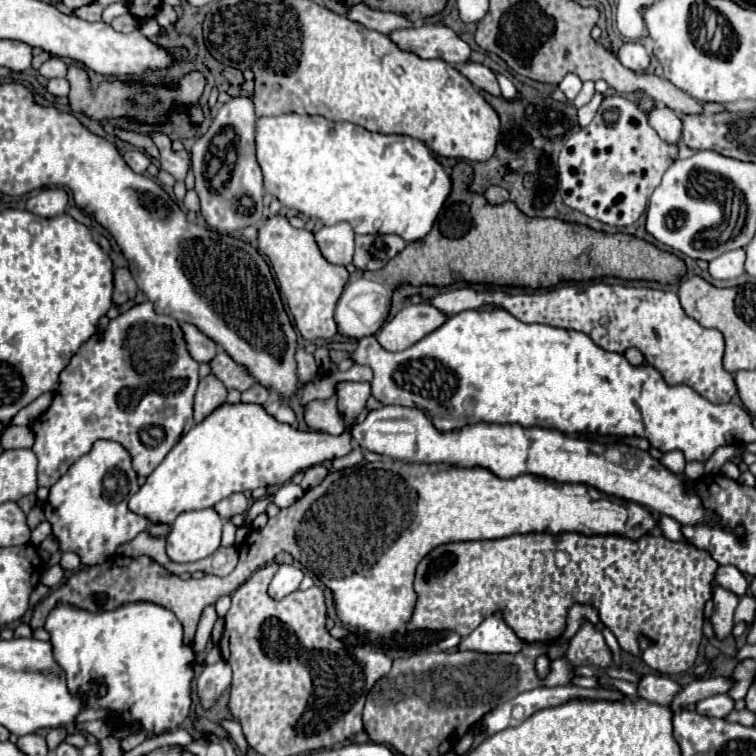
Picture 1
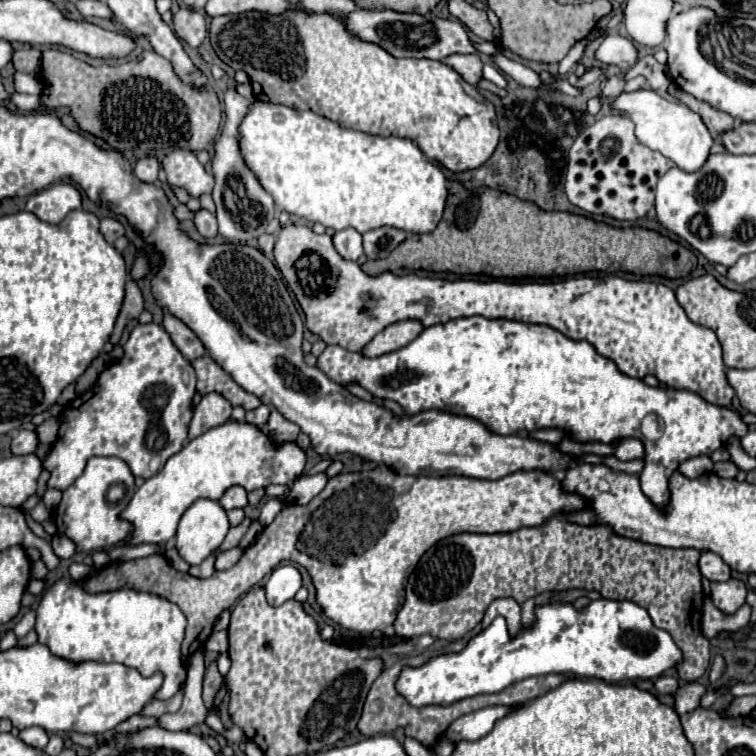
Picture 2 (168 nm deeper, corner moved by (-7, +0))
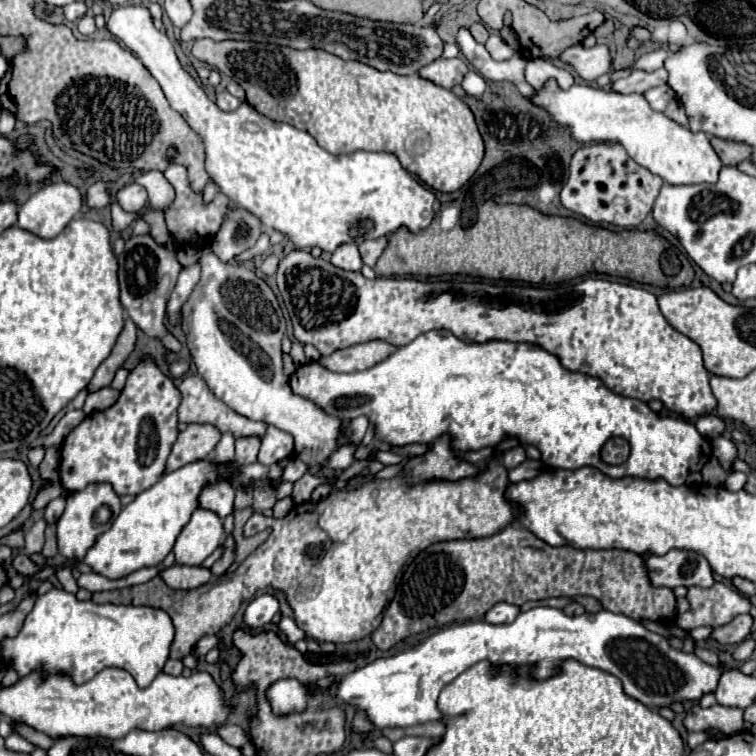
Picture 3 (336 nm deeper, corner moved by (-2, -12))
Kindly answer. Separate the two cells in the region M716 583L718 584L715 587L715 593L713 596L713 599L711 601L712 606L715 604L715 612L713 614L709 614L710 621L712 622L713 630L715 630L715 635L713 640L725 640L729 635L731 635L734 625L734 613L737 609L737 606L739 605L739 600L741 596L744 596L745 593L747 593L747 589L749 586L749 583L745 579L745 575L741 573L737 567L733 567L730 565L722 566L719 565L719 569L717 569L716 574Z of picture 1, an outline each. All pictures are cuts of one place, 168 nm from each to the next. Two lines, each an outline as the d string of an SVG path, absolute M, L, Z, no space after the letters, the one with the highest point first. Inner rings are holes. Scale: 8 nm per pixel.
M719 565L716 574L716 583L718 586L722 586L722 588L726 588L740 597L747 593L749 586L749 583L745 579L745 575L741 573L737 567L730 565Z
M722 586L715 587L715 593L711 601L715 604L715 612L709 614L715 635L713 640L725 640L731 635L734 625L734 613L739 605L740 596L734 594Z

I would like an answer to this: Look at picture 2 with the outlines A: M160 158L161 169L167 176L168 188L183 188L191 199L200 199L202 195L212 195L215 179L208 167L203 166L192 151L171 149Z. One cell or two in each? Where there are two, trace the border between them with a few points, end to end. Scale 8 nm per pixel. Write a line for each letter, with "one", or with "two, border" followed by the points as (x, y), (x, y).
A: one

